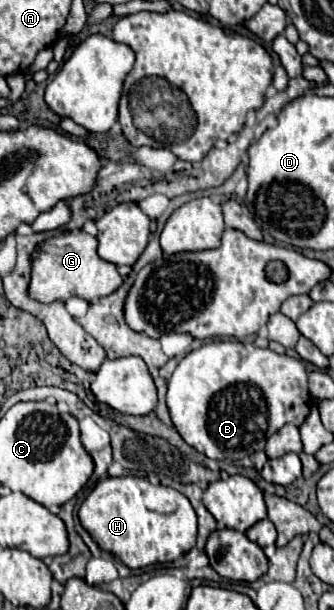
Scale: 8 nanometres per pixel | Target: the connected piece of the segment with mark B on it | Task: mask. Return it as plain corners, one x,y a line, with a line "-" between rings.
213,341
191,351
173,371
167,391
167,407
179,435
199,453
211,459
239,461
265,447
265,441
285,423
301,425
311,411
305,365
289,355
277,355
271,349
239,341

